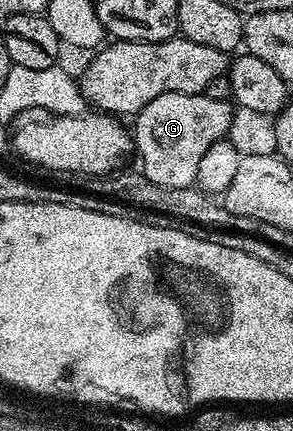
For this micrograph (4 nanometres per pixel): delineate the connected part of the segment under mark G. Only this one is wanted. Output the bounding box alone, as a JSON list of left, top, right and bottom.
[132,93,234,188]

